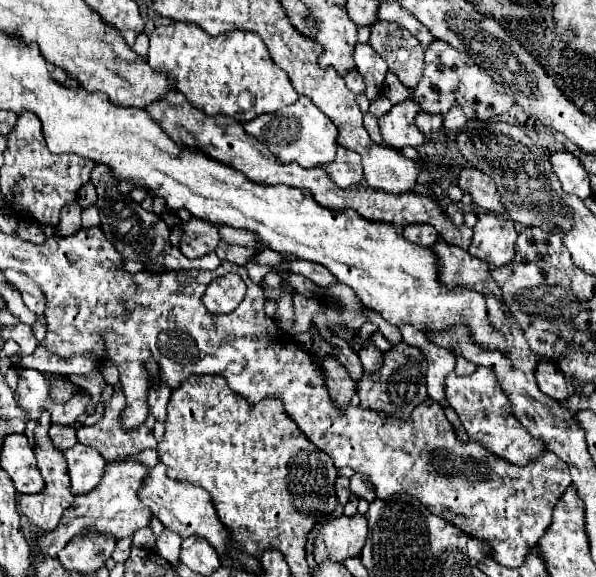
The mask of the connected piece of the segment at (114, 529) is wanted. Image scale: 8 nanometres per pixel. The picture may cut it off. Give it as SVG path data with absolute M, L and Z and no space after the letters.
M113 462L105 468L105 476L101 478L99 486L95 486L91 492L87 494L77 494L75 502L63 512L61 522L55 530L51 532L43 532L43 534L35 534L31 536L31 546L35 546L43 556L51 556L55 558L57 552L61 548L65 548L65 544L75 538L77 534L87 532L89 528L97 530L99 534L111 534L113 538L125 538L131 536L137 528L143 528L149 524L151 520L151 510L145 508L141 504L141 500L137 498L137 492L143 484L143 478L147 476L147 468L139 462Z

